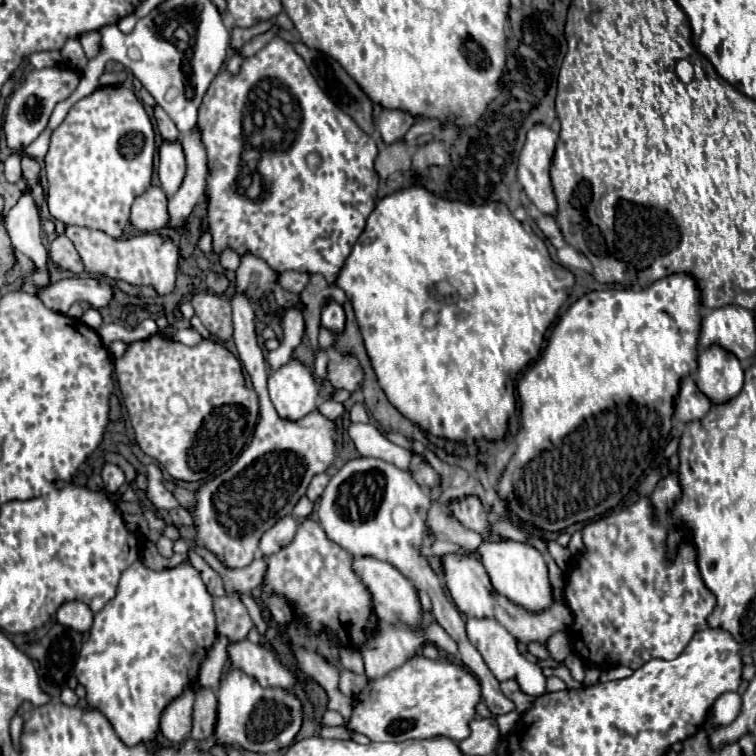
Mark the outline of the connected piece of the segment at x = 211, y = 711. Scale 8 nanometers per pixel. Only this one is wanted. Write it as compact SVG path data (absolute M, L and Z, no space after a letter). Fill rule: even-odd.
M201 687L195 693L195 703L193 703L193 727L191 727L191 737L193 739L207 739L211 731L215 729L215 707L217 707L217 697L211 689Z

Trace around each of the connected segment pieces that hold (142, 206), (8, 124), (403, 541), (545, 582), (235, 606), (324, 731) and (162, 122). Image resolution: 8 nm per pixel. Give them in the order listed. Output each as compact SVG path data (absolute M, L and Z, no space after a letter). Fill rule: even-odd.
M149 187L131 207L131 221L137 231L163 231L169 223L167 195L161 187Z
M47 67L41 71L31 71L25 81L13 91L9 103L7 103L7 111L5 111L5 121L3 121L3 133L5 133L5 141L7 147L25 147L29 145L33 139L37 139L37 135L45 129L49 115L53 111L53 107L67 99L75 87L79 85L79 73L69 69L69 67Z
M351 459L331 477L317 505L319 523L333 543L349 551L353 557L375 557L391 563L397 571L411 579L417 589L429 593L433 601L431 611L437 623L459 643L459 657L463 665L479 679L483 701L491 713L503 715L513 711L515 703L501 693L499 681L493 677L479 651L475 651L475 647L469 643L459 609L445 595L439 575L429 565L429 559L421 553L421 543L425 539L425 515L431 507L431 499L421 491L411 473L401 471L381 459Z
M513 539L483 541L477 547L477 553L481 557L481 565L485 567L495 591L505 595L513 603L519 603L521 607L527 607L529 611L543 611L553 603L545 557L533 545L513 541Z
M238 596L215 597L213 607L219 635L225 635L233 641L247 637L249 629L253 627L253 621Z
M345 726L322 727L320 729L319 735L322 738L333 738L333 739L341 739L341 740L351 739L349 733L347 732L347 730L345 728Z
M155 105L153 113L155 113L155 121L157 121L157 129L159 129L161 137L163 139L179 139L179 131L177 131L175 123L167 117L167 113L159 105Z

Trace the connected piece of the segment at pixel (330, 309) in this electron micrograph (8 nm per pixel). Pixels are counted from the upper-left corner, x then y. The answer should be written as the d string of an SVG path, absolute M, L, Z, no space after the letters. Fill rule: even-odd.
M329 301L321 311L321 325L331 331L341 331L345 325L345 313L343 307L335 301Z

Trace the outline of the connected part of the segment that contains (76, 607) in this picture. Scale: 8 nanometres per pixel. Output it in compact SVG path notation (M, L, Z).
M67 601L57 609L57 621L67 627L75 627L75 631L79 633L85 633L91 629L93 613L81 601Z

